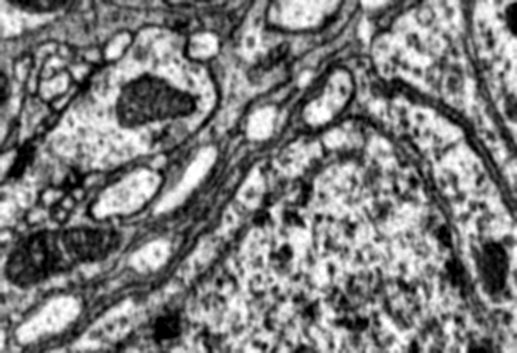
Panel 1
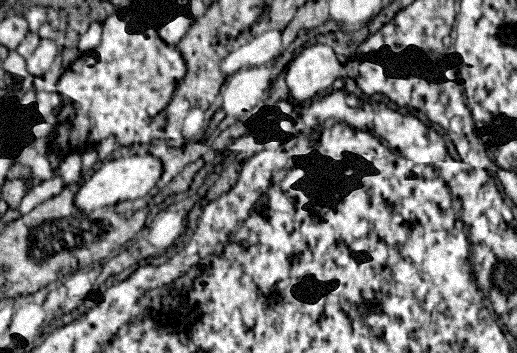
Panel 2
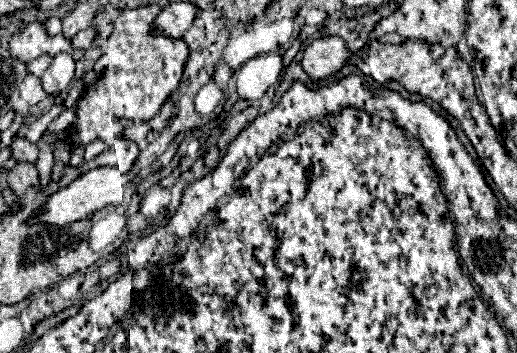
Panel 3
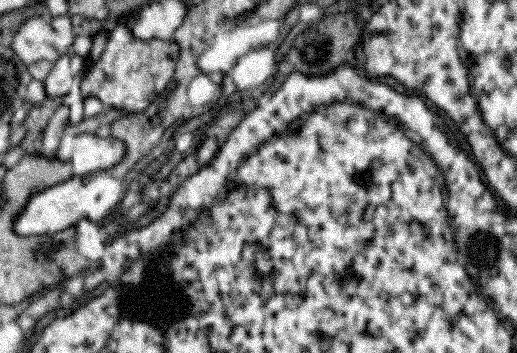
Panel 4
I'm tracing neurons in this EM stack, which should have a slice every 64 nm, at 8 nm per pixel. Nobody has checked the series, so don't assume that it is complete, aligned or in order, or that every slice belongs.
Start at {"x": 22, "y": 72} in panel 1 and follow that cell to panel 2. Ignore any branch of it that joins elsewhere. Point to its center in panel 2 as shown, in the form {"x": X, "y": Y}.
{"x": 13, "y": 31}

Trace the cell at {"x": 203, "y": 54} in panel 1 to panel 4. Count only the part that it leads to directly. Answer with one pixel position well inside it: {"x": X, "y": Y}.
{"x": 156, "y": 21}

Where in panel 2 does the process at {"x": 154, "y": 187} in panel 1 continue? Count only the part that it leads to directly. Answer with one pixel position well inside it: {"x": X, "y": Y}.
{"x": 131, "y": 178}

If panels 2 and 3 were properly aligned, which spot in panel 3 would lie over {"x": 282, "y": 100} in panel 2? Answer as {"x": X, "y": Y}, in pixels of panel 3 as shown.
{"x": 297, "y": 88}

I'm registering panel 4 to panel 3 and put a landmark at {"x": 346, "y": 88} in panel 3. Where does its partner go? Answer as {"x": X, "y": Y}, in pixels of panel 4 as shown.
{"x": 342, "y": 84}

